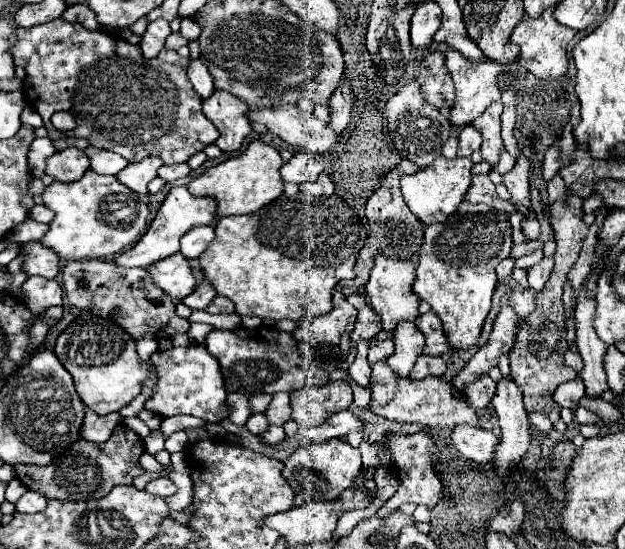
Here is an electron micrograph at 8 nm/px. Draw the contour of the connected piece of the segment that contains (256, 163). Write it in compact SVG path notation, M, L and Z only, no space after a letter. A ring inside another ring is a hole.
M254 140L250 148L234 158L228 158L226 162L208 168L200 178L194 178L188 184L188 192L192 196L212 196L218 202L216 218L230 216L230 214L250 214L258 208L274 202L284 188L284 182L280 178L280 166L282 158L276 148L270 144L264 144L260 140Z

